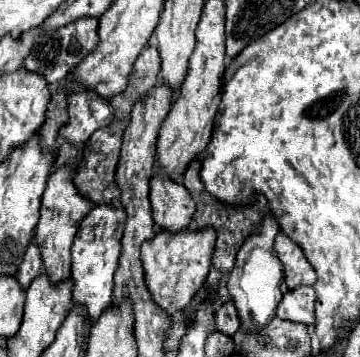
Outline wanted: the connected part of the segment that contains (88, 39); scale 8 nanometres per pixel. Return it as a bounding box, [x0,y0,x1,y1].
[24,18,98,86]

